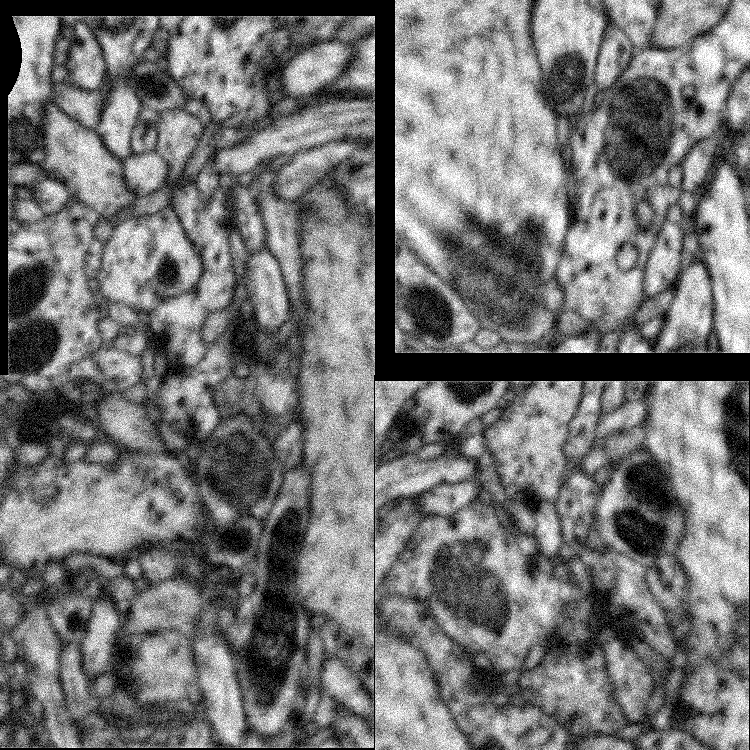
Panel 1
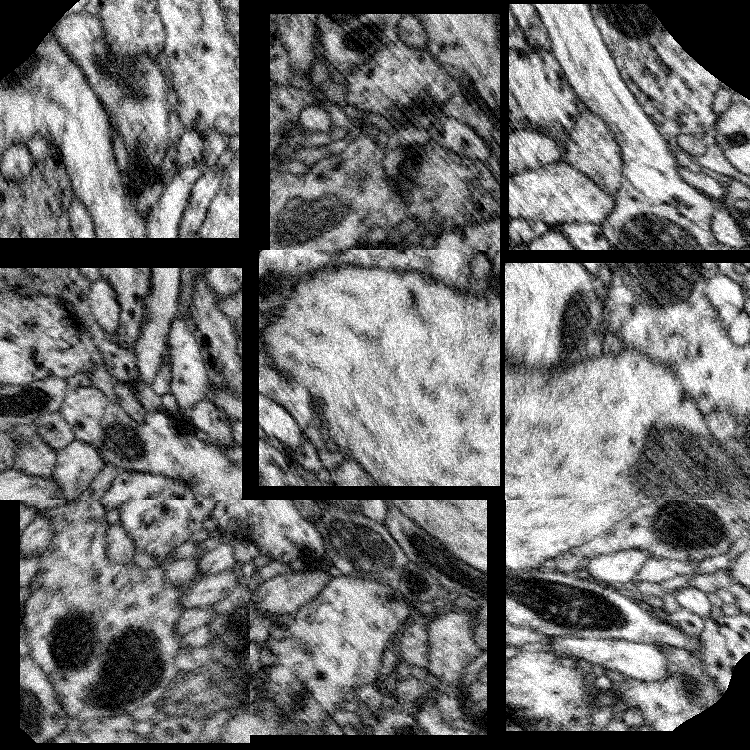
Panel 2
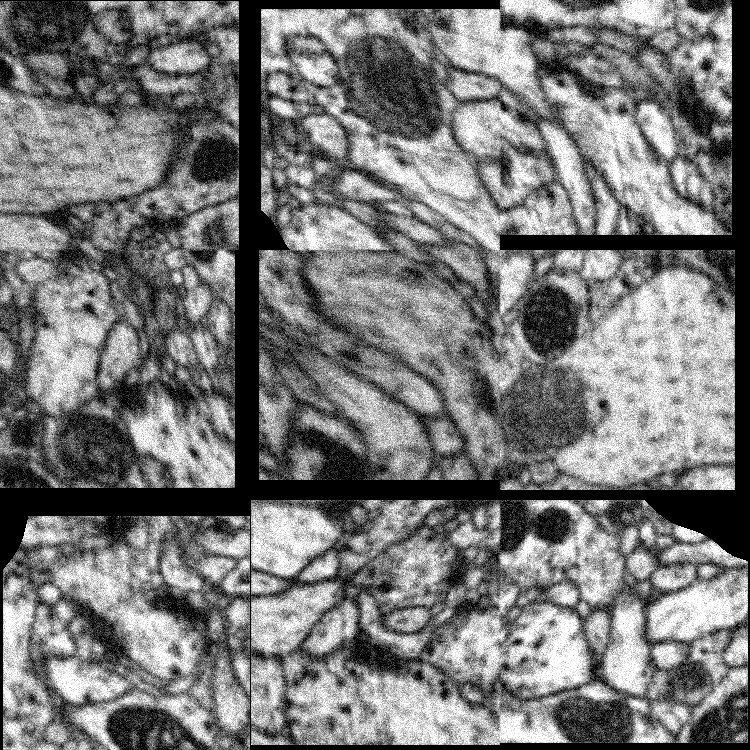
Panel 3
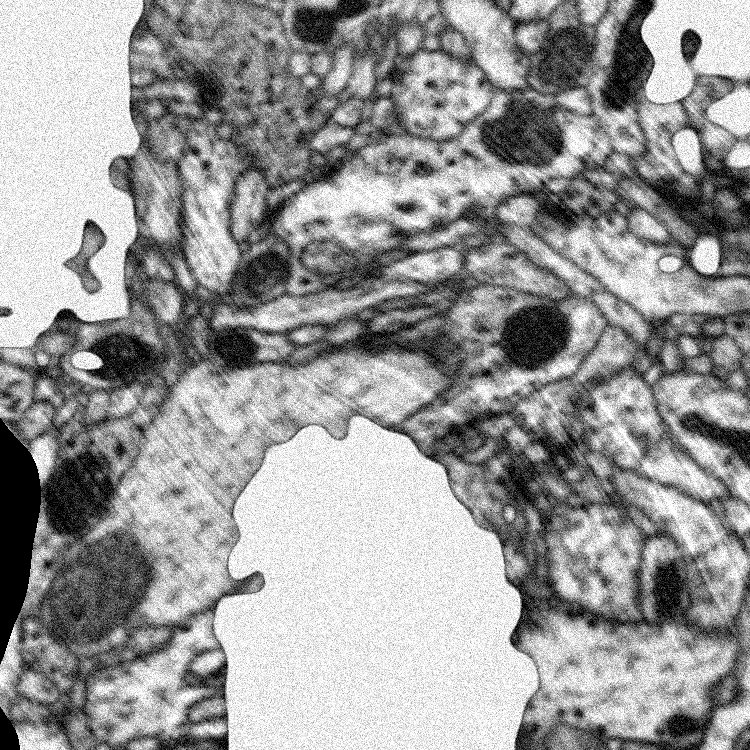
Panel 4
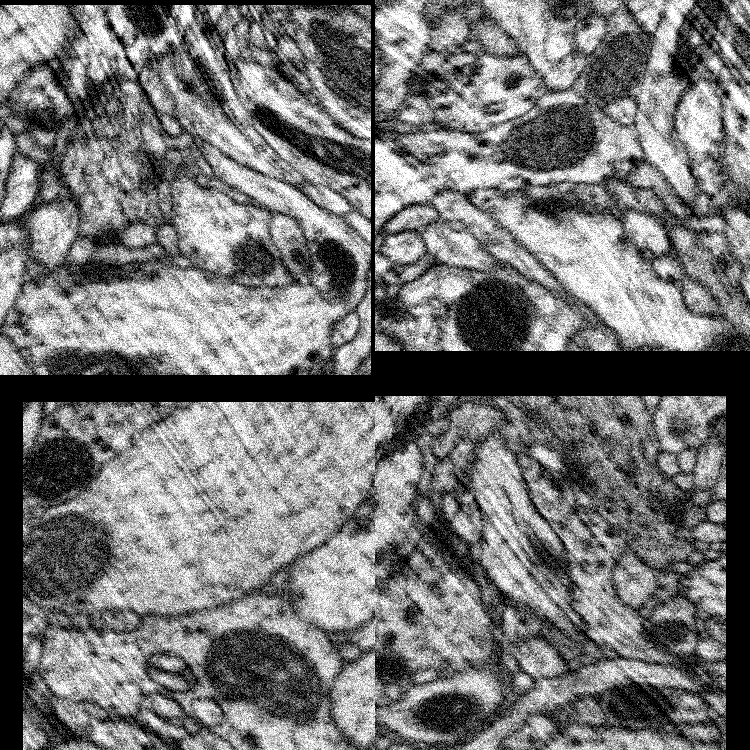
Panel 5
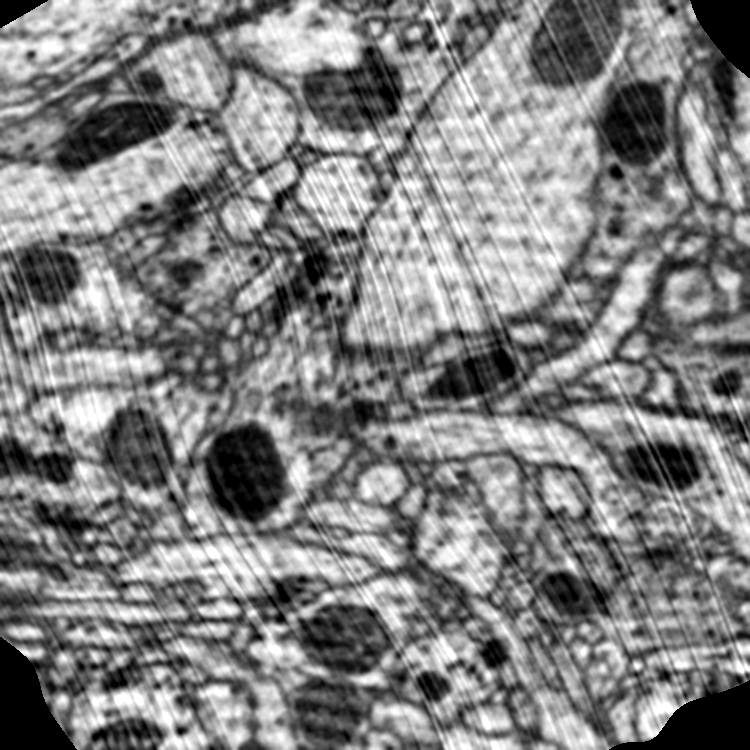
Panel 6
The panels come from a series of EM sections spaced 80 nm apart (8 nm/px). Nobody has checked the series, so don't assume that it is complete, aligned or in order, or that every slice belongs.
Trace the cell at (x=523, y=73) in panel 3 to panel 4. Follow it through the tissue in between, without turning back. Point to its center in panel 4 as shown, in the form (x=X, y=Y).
(x=522, y=211)

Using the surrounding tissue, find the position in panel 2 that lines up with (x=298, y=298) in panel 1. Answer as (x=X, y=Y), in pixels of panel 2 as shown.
(x=284, y=395)

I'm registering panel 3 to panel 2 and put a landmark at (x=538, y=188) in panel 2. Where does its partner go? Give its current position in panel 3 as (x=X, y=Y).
(x=308, y=611)

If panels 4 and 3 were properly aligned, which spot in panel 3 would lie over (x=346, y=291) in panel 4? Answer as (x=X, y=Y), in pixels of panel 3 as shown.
(x=115, y=67)

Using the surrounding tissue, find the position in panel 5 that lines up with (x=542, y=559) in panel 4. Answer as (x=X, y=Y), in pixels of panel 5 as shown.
(x=165, y=231)

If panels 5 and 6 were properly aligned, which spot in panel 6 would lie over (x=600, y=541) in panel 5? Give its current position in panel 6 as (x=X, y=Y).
(x=617, y=517)

